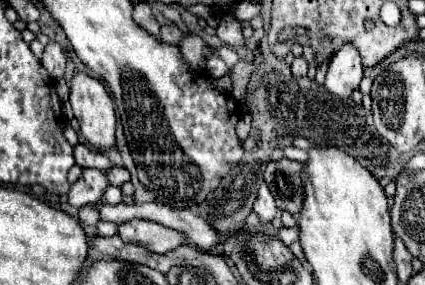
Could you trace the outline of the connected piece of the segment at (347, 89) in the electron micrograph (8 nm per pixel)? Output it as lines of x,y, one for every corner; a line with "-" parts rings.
345,44
329,62
325,88
339,98
351,98
351,94
359,88
361,78
363,78
361,57
351,44

